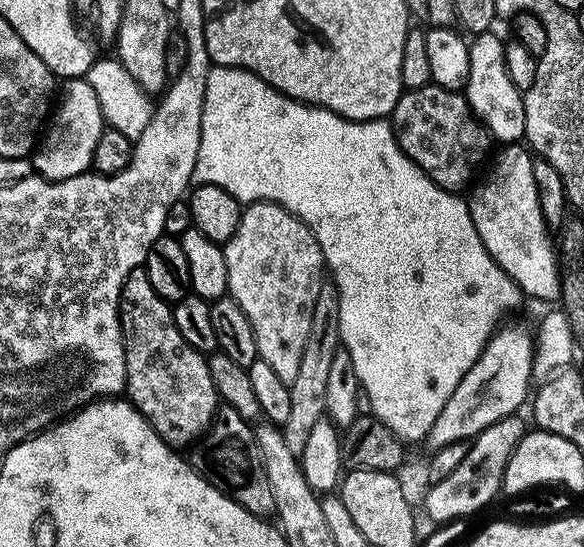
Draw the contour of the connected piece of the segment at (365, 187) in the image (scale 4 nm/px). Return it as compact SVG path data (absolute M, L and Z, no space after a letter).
M212 66L205 85L205 105L203 106L203 128L201 129L201 145L193 176L196 184L208 183L217 185L233 197L237 197L244 205L253 203L275 203L284 207L289 213L306 225L317 237L323 250L323 261L330 278L339 289L339 337L342 350L351 358L351 367L355 370L355 379L360 388L368 395L372 405L371 414L375 415L393 433L404 441L410 439L426 440L429 429L433 429L433 421L437 421L437 413L445 409L445 401L453 397L453 389L469 373L473 361L485 349L500 326L506 311L511 311L521 300L521 292L516 283L489 257L477 229L473 225L470 206L459 200L460 196L453 191L446 191L437 186L429 176L419 168L411 158L397 145L395 132L390 122L383 119L368 119L365 123L357 123L353 119L343 119L337 113L327 111L323 107L312 107L299 103L273 89L261 77L252 71L243 71L239 67Z

